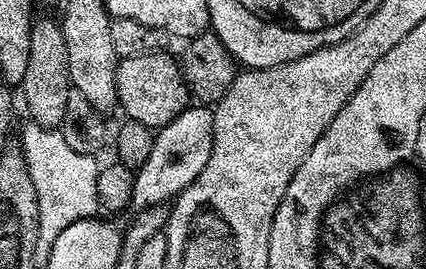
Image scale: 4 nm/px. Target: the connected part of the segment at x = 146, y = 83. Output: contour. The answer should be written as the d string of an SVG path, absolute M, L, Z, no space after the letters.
M169 52L149 53L135 57L123 57L118 62L116 71L116 91L118 105L126 112L125 116L132 121L147 125L157 131L162 126L172 123L176 115L188 108L191 100L190 90L182 77L182 67L177 60L169 57Z

